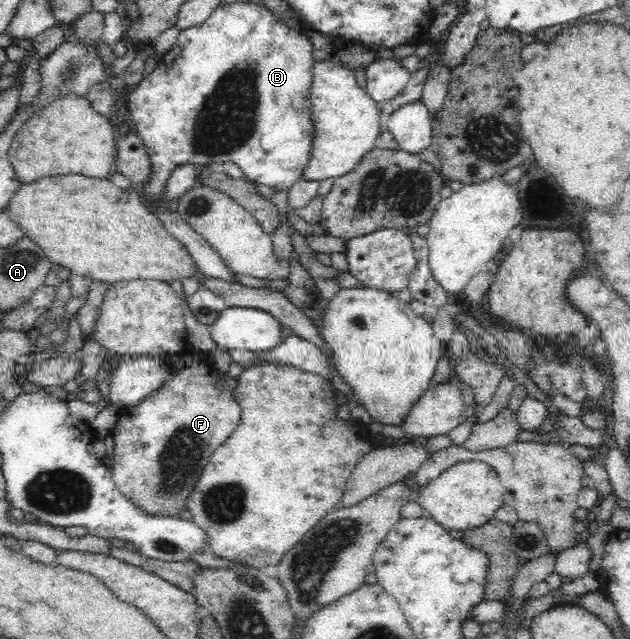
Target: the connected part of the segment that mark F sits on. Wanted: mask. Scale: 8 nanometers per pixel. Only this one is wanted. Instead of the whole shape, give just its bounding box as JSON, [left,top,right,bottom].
[91,280,240,517]

